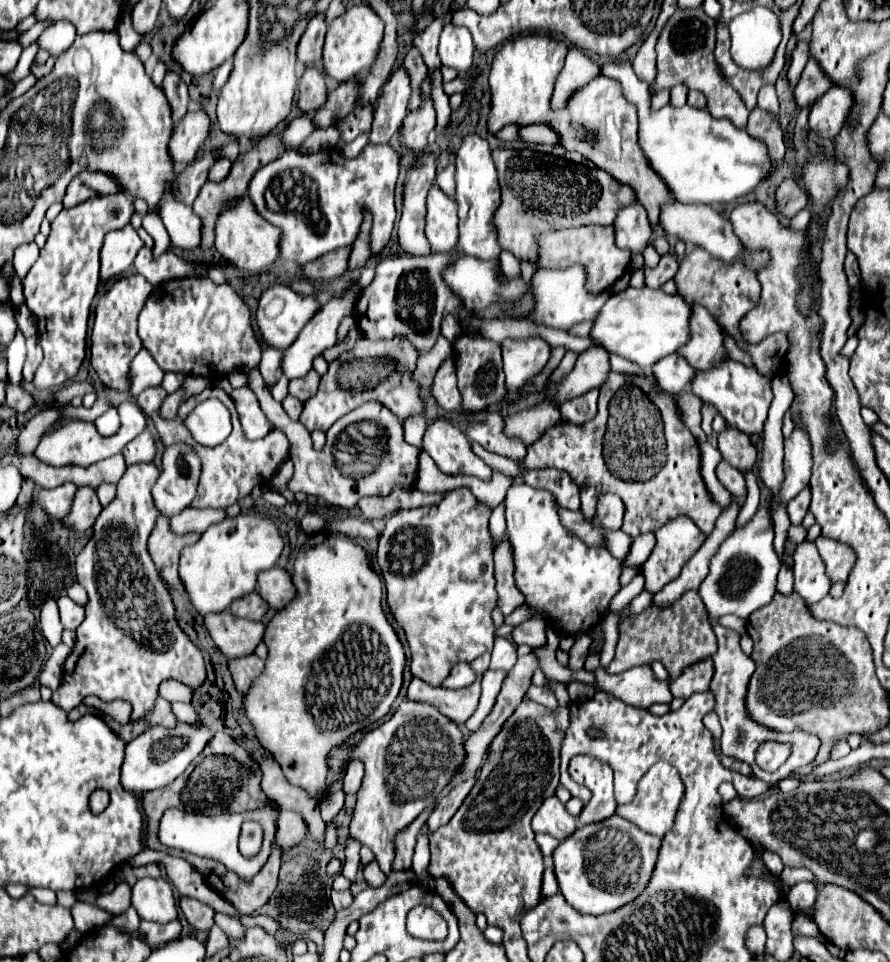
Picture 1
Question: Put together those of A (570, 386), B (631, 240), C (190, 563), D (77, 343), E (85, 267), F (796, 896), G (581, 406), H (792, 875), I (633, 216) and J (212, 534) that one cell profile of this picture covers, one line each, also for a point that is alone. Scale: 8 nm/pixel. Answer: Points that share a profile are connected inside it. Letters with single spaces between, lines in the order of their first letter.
A
B I
C J
D E
F
G
H

